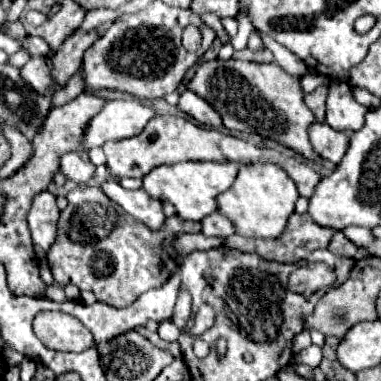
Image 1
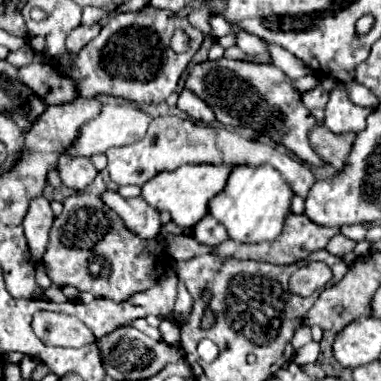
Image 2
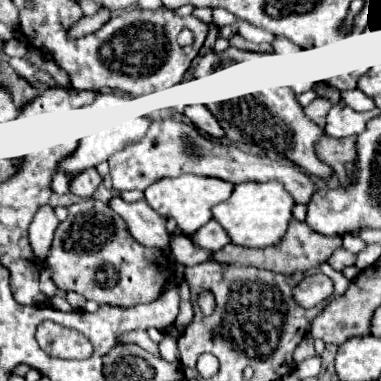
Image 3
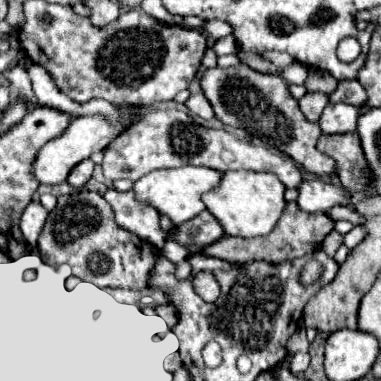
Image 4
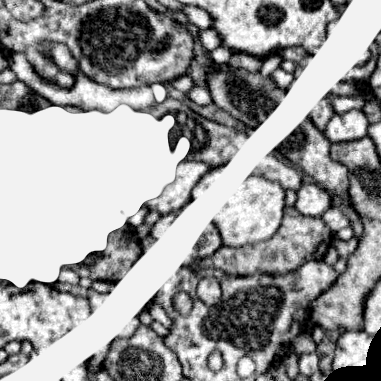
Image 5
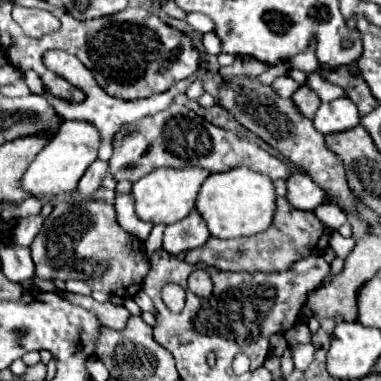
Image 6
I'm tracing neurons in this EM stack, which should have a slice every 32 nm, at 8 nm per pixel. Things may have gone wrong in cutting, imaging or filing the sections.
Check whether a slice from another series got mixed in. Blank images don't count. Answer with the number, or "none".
none

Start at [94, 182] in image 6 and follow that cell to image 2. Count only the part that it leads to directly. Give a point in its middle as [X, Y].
[78, 174]

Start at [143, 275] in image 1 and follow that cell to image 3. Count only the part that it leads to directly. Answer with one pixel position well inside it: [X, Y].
[93, 253]

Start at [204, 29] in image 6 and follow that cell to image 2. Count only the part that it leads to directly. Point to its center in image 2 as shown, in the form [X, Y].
[220, 26]

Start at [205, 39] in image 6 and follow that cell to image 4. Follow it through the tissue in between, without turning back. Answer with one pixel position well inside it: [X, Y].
[223, 46]

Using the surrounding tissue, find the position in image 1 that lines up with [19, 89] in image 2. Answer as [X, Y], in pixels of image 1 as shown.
[19, 91]

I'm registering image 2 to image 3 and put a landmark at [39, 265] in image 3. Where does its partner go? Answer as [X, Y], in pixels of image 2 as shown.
[34, 261]

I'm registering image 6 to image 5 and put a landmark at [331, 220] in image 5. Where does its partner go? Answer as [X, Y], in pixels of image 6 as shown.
[330, 217]

